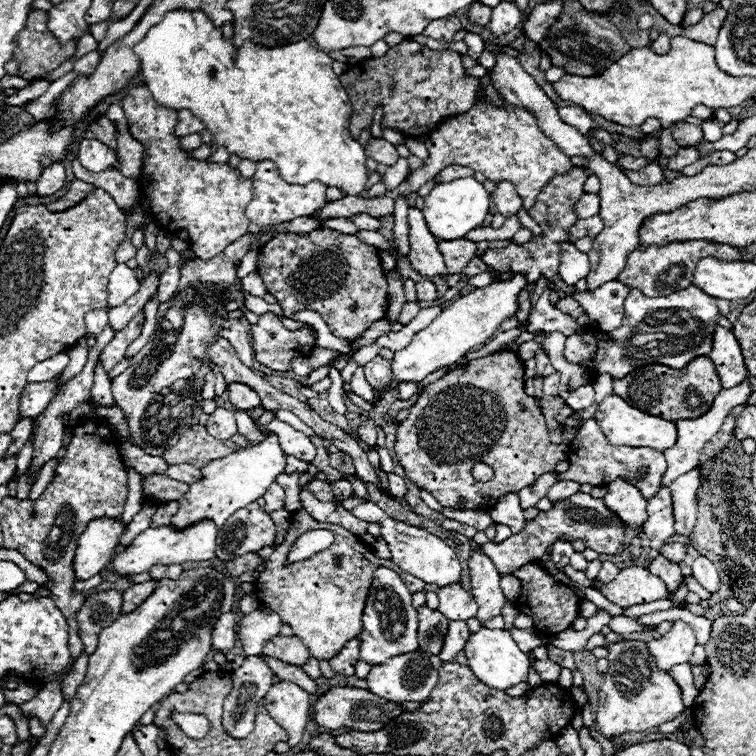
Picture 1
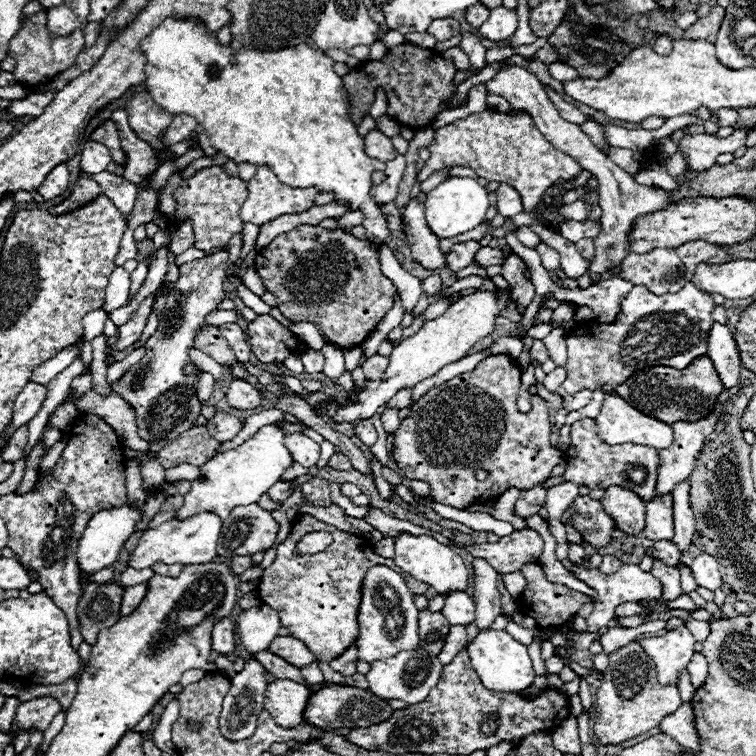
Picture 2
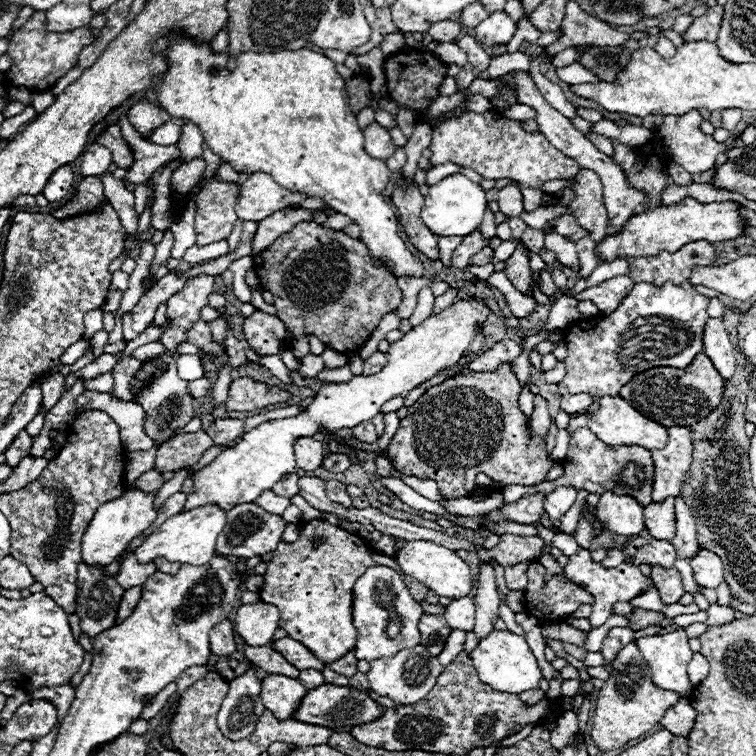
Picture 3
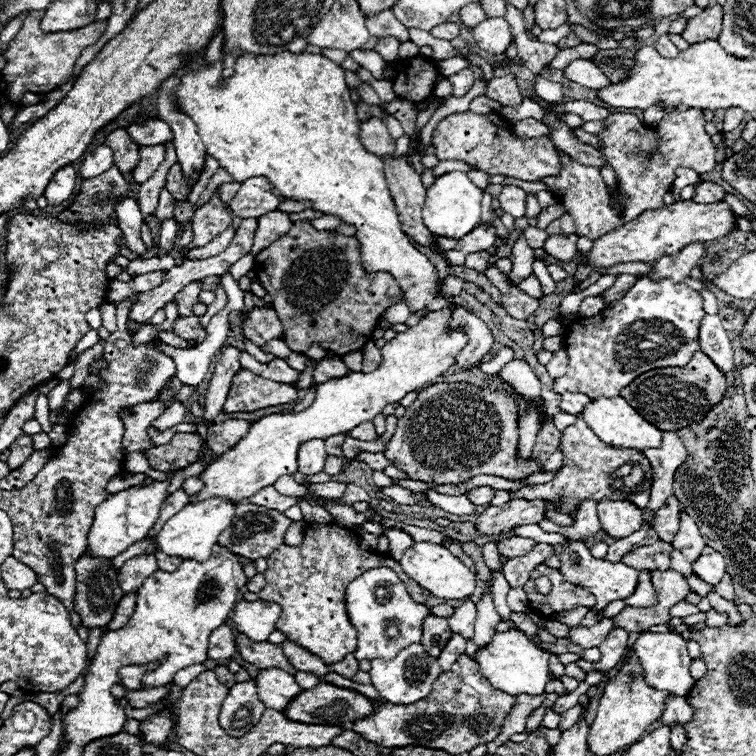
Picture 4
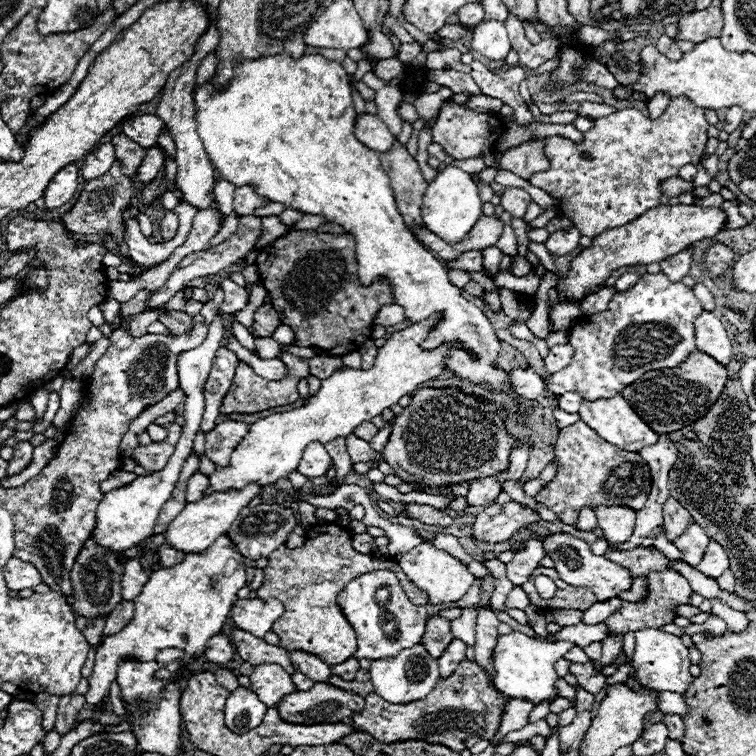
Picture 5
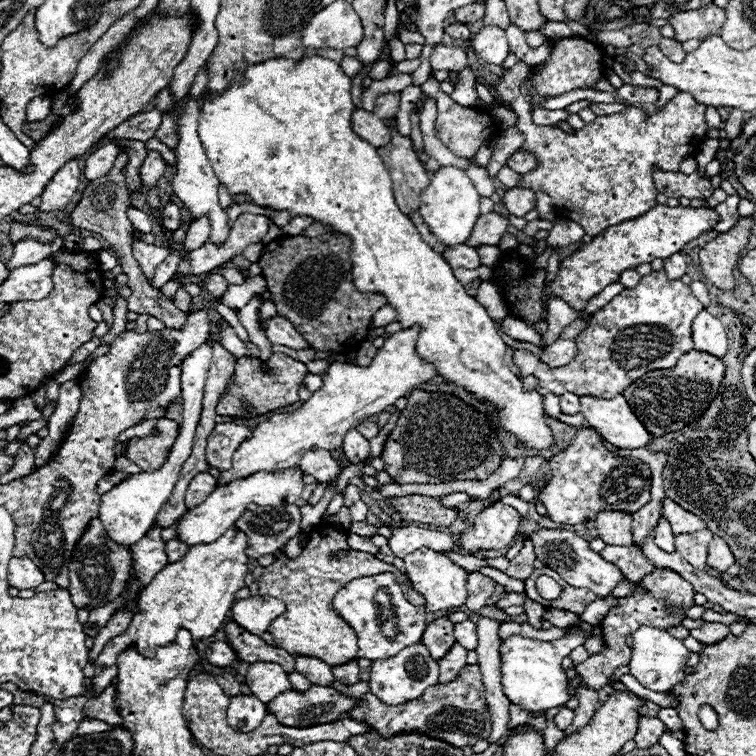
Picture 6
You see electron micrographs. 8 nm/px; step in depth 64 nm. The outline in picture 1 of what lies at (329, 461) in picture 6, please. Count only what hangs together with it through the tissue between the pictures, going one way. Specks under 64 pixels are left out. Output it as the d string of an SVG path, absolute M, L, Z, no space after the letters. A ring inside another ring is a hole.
M276 418L270 424L262 426L262 432L264 430L276 432L278 438L280 438L280 446L290 456L296 456L298 460L304 460L304 462L312 462L316 458L316 446L312 444L312 440L306 434L294 430L290 424L286 424L286 422Z

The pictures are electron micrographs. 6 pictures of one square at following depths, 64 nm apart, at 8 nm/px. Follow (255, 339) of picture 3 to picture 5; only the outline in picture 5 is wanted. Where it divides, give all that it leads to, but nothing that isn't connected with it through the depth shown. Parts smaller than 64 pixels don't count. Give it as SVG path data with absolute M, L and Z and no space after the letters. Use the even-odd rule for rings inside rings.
M262 304L256 314L254 314L254 326L250 328L250 332L254 336L270 336L276 330L278 324L278 314L274 310L272 304Z

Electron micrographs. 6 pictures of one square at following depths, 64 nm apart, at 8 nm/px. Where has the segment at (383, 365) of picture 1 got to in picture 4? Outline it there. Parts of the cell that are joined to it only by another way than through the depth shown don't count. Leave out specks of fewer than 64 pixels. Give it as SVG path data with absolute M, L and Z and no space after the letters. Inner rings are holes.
M368 340L368 344L362 348L362 354L364 354L362 372L372 372L372 370L376 370L378 364L382 362L382 354L380 354L380 350L374 346L372 340Z

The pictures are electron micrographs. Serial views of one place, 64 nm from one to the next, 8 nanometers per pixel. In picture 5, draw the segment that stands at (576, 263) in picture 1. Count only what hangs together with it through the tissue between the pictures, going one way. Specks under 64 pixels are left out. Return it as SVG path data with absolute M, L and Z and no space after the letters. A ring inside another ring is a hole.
M570 226L566 230L556 230L550 234L550 238L544 242L544 246L548 248L550 254L556 254L556 256L564 256L568 252L572 252L576 246L578 246L578 240L580 240L580 230L576 226Z

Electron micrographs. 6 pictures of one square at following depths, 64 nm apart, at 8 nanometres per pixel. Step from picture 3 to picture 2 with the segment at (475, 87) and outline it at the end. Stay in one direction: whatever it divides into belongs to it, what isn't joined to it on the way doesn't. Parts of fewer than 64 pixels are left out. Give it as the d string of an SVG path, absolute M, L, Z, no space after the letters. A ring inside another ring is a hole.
M504 66L490 82L486 82L486 92L488 94L498 94L504 96L512 108L516 110L526 110L536 128L544 134L544 138L548 142L552 142L552 146L572 158L578 160L578 164L582 166L582 170L588 170L590 174L596 176L596 180L600 182L600 208L602 208L602 232L594 238L594 246L596 246L596 258L590 266L590 276L592 282L596 282L596 274L620 264L626 254L628 254L628 242L626 236L630 232L630 226L634 222L634 218L662 210L668 206L668 192L664 192L662 188L650 188L650 186L640 186L634 182L634 178L622 170L620 166L616 166L604 152L600 152L594 142L572 122L564 120L554 104L548 100L546 92L542 90L542 84L538 82L538 78L534 74L530 74L524 68L518 66Z

